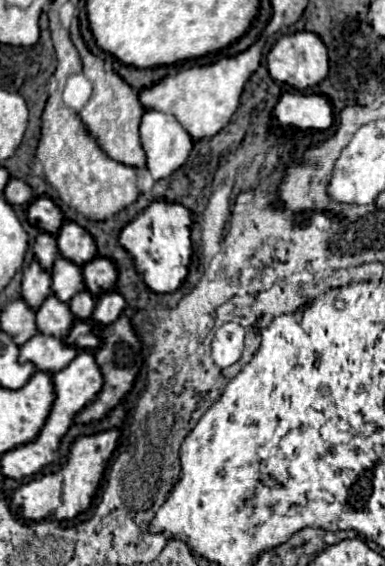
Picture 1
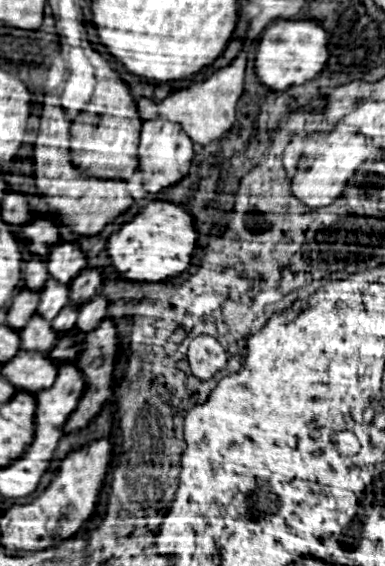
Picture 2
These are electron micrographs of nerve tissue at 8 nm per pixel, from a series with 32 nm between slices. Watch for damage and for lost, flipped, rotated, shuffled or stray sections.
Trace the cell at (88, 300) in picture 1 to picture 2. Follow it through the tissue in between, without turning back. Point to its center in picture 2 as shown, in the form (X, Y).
(65, 322)

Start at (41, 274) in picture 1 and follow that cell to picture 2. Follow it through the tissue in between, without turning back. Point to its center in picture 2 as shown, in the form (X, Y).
(24, 308)

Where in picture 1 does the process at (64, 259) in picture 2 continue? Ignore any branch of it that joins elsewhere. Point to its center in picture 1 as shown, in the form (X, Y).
(77, 245)

